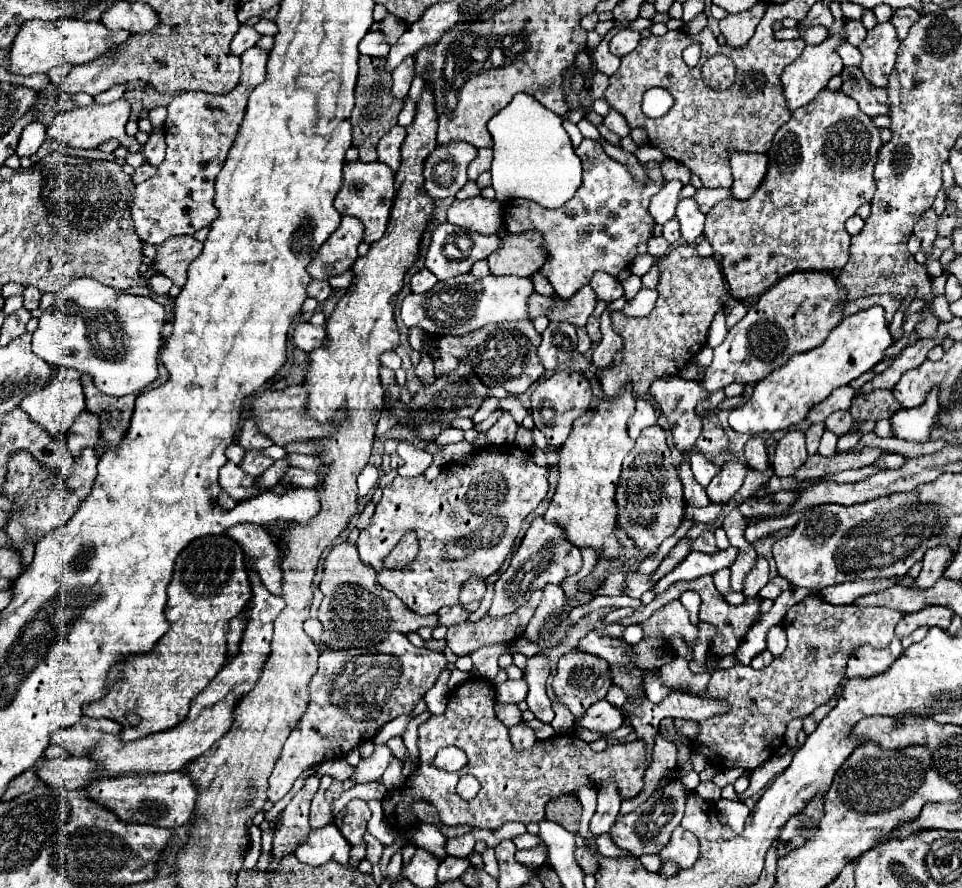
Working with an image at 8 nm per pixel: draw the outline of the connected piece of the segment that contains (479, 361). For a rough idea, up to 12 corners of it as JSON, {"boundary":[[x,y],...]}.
{"boundary":[[532,320],[438,340],[434,372],[470,356],[480,380],[508,394],[544,374]]}

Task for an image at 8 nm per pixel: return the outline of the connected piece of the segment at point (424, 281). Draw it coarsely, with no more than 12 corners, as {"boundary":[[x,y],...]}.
{"boundary":[[426,268],[412,276],[412,292],[422,294],[438,280]]}

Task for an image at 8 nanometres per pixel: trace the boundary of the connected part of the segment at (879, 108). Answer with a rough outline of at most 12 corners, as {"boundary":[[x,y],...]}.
{"boundary":[[860,68],[842,70],[842,92],[868,116],[888,114],[886,88]]}

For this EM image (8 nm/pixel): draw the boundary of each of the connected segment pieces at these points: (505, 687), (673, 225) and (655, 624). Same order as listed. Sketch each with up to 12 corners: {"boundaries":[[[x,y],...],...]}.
{"boundaries":[[[524,680],[496,686],[498,702],[518,704],[526,698]],[[676,218],[664,224],[662,236],[670,244],[680,240]],[[680,600],[664,604],[638,626],[644,638],[682,636],[690,650],[698,626]]]}

